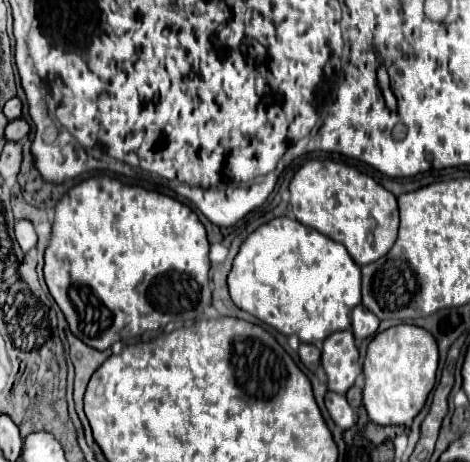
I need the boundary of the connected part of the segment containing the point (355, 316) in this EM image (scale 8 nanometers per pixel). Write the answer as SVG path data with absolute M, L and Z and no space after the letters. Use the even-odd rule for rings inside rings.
M357 305L351 313L351 329L353 329L353 335L355 339L367 339L367 337L373 337L377 333L377 327L379 327L379 319L367 311L363 305Z

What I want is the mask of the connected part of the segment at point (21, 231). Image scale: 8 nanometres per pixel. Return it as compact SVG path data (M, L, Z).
M17 219L15 223L15 237L17 237L17 243L21 245L23 251L29 251L37 245L37 235L35 235L35 229L31 225L31 221L27 219Z

